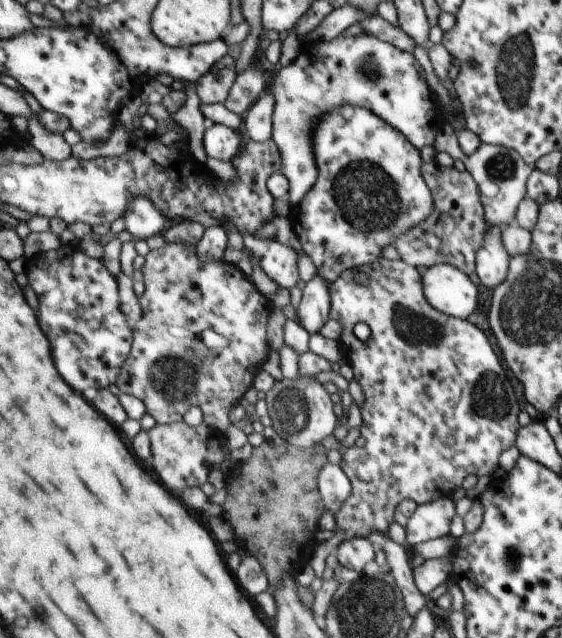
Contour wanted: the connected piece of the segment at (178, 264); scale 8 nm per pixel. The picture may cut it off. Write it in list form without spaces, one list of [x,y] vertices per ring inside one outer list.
[[[167,243],[158,248],[151,249],[145,256],[145,263],[141,268],[144,277],[144,293],[140,296],[140,303],[143,307],[143,316],[135,324],[134,327],[134,342],[132,351],[126,364],[123,365],[122,373],[119,375],[116,386],[123,393],[127,393],[139,398],[145,403],[147,415],[157,425],[171,424],[181,421],[186,410],[190,407],[201,409],[202,423],[205,426],[216,429],[217,432],[223,432],[229,425],[227,414],[234,405],[238,404],[238,400],[243,396],[243,393],[253,385],[254,377],[262,370],[263,361],[269,356],[267,354],[267,342],[265,342],[265,324],[267,324],[267,300],[257,294],[255,286],[235,268],[235,265],[230,263],[225,264],[224,260],[217,262],[203,263],[194,251],[194,245],[182,245],[177,243]]]

